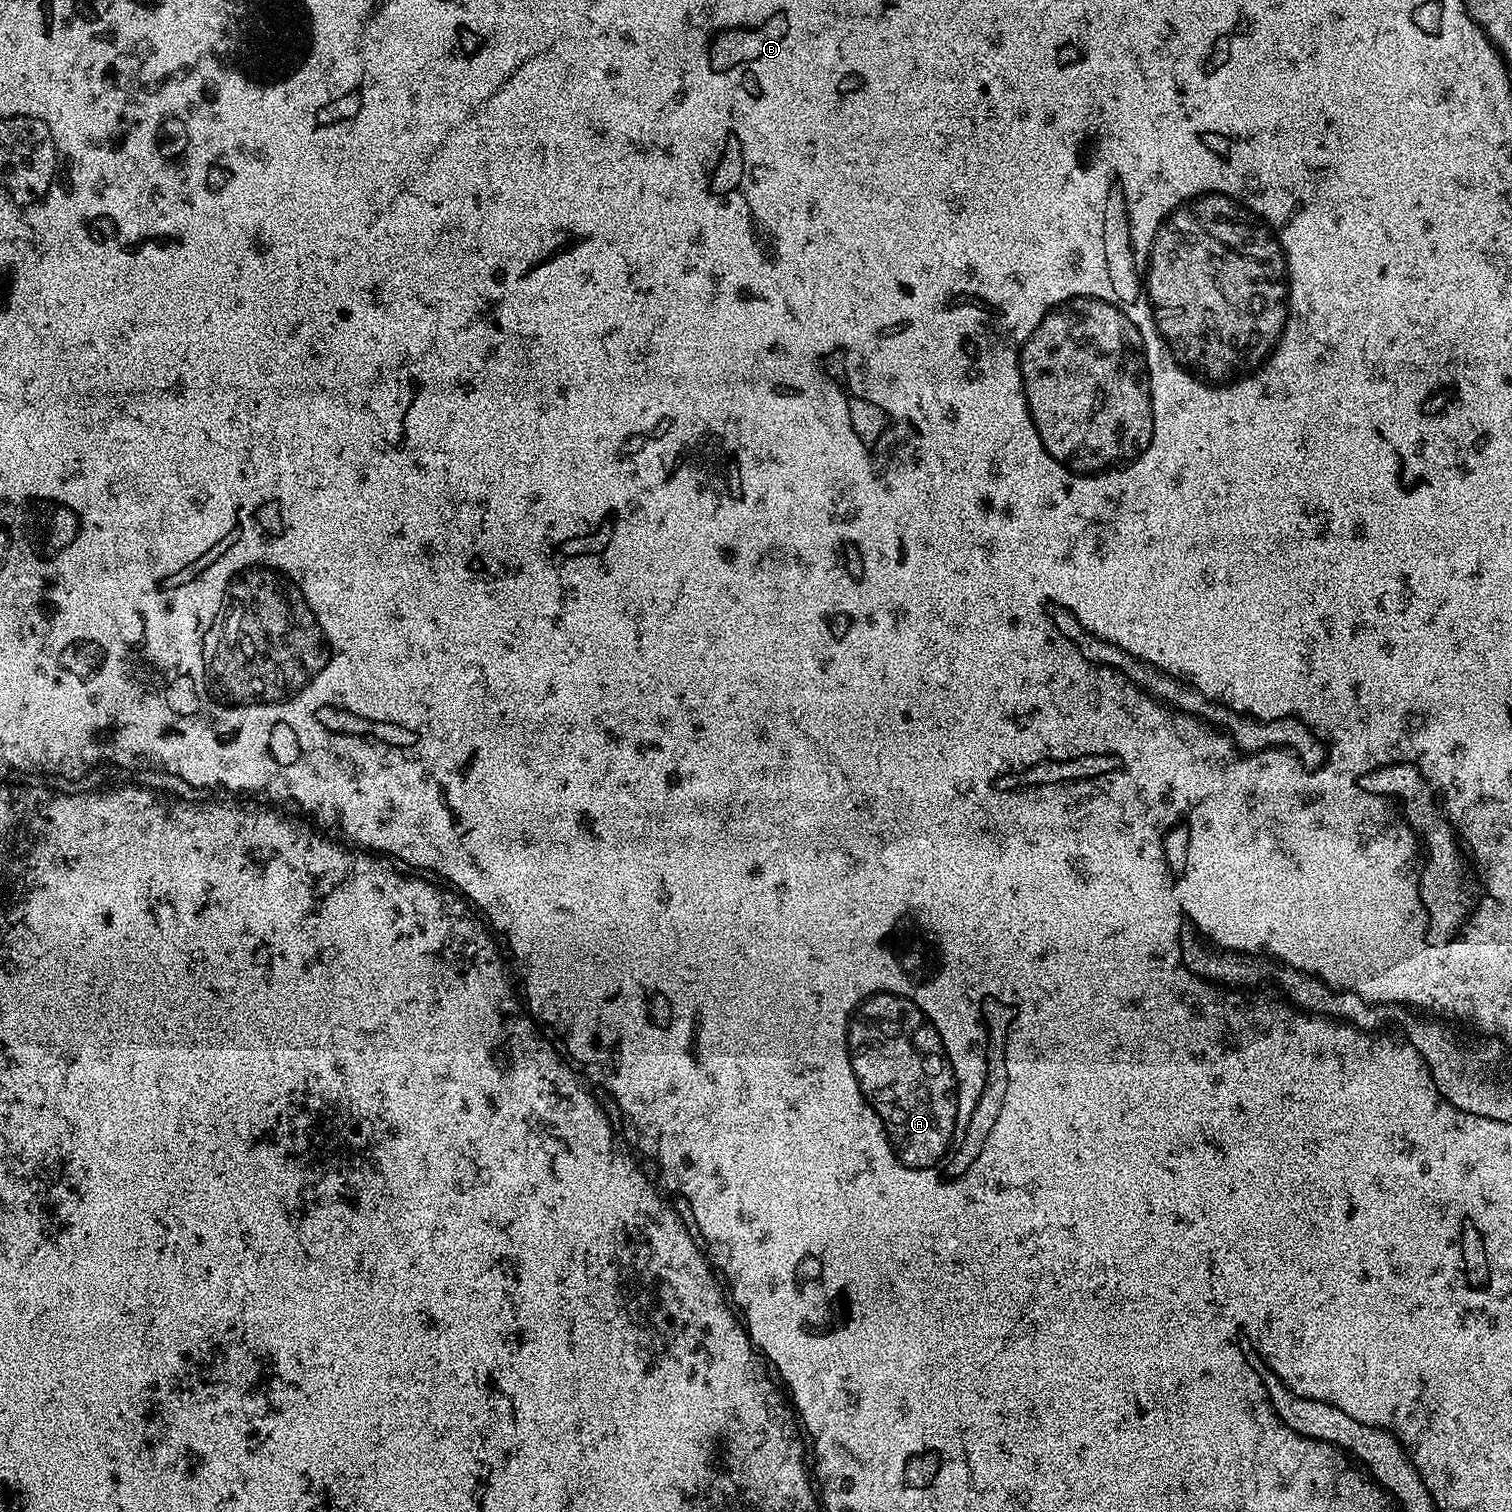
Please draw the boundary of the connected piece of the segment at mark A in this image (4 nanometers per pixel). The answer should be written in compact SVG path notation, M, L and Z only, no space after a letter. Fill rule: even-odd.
M877 992L874 1003L876 1003L876 1024L880 1029L866 1029L864 1045L853 1043L848 1054L860 1092L867 1098L868 1105L878 1114L878 1118L882 1118L896 1157L906 1167L916 1172L936 1172L936 1168L940 1168L940 1164L944 1164L944 1160L952 1156L952 1148L956 1148L956 1132L960 1132L960 1072L956 1072L956 1060L952 1060L952 1052L948 1052L948 1044L944 1044L944 1032L940 1032L940 1024L936 1024L936 1016L932 1016L932 1008L924 1008L920 1000L910 1002L905 996L896 996L893 992Z

